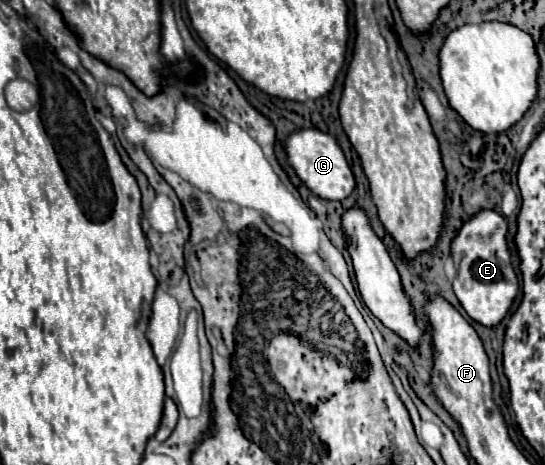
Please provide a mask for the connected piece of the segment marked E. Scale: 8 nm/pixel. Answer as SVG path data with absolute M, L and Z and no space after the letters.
M480 211L462 225L460 233L452 241L452 257L458 269L458 275L452 283L454 293L468 317L484 327L496 327L508 315L520 289L506 235L508 223L500 213Z

